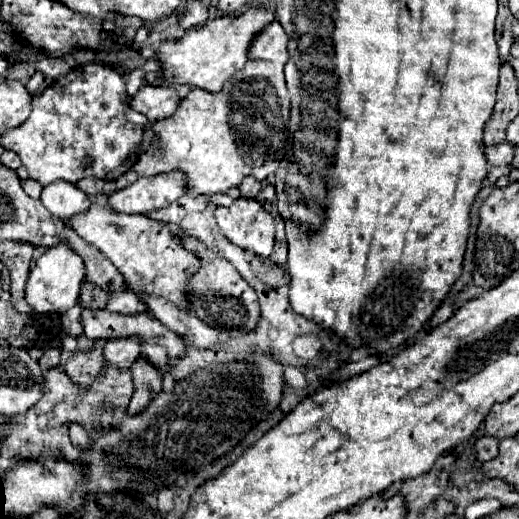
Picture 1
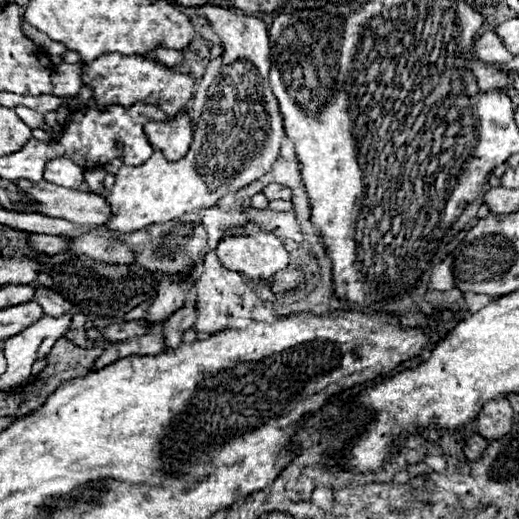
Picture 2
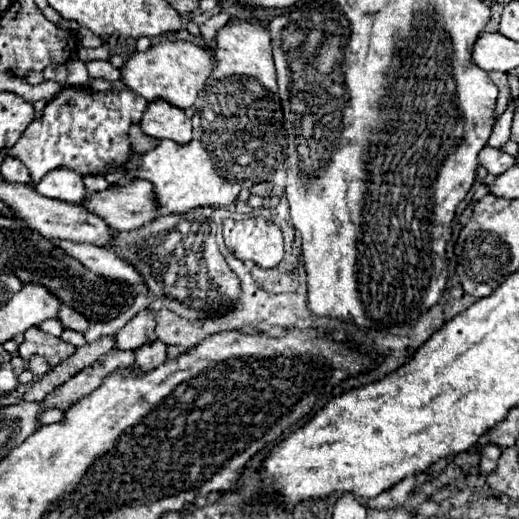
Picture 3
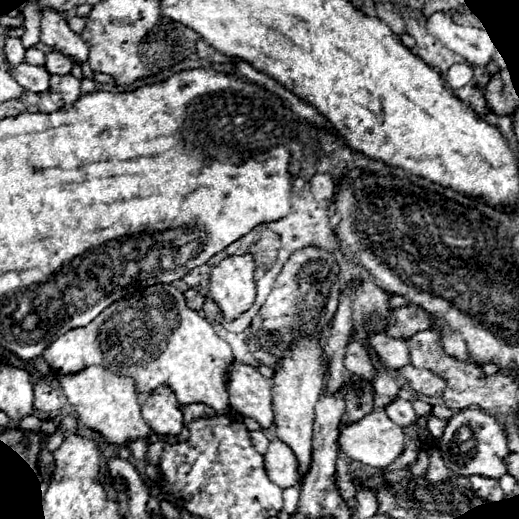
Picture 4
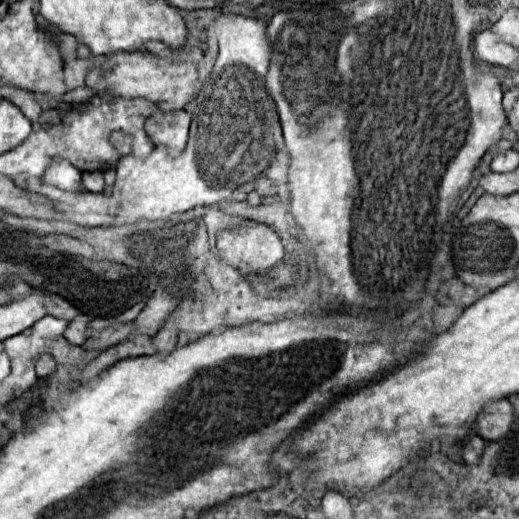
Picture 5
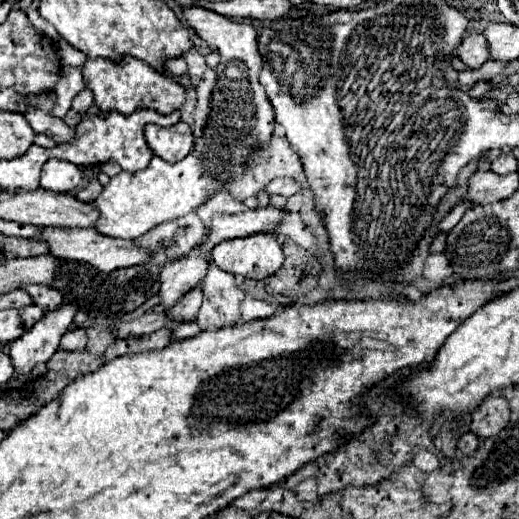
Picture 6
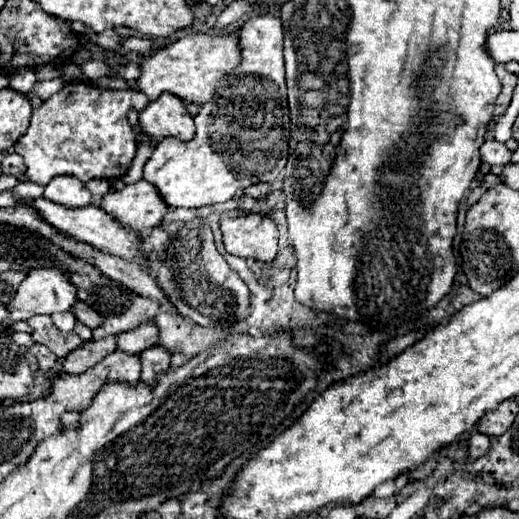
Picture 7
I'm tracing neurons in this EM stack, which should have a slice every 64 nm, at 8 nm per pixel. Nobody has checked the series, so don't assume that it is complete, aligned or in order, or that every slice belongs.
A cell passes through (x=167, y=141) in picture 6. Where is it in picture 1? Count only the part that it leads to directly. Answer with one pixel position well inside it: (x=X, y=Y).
(x=158, y=103)

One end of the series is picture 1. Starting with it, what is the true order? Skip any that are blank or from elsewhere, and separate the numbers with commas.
1, 4, 7, 3, 5, 2, 6

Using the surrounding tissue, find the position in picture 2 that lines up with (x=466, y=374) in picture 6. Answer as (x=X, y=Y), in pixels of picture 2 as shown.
(x=464, y=377)

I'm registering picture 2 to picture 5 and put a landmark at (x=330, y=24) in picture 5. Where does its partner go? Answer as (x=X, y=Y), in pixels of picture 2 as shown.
(x=334, y=21)

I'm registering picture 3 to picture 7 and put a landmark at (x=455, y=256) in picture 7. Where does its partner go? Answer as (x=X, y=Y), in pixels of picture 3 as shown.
(x=453, y=259)

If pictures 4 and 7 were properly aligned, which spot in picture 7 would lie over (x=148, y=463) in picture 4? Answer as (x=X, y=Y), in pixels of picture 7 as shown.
(x=122, y=72)

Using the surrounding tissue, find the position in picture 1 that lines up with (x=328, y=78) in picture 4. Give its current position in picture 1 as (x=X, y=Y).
(x=398, y=393)

